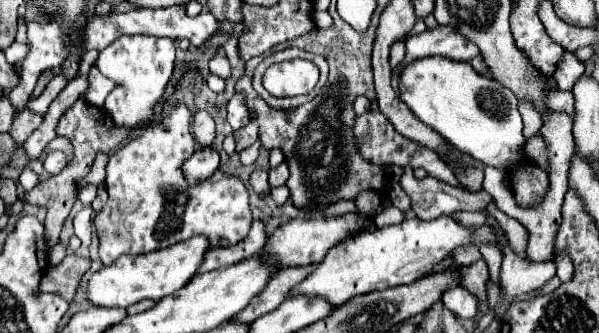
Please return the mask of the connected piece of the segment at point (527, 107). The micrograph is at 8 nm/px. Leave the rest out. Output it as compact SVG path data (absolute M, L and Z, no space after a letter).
M519 101L517 109L519 109L521 117L523 117L523 135L525 135L525 139L529 141L529 139L533 139L533 137L537 135L539 127L541 127L541 115L539 115L539 111L531 105L531 101Z

